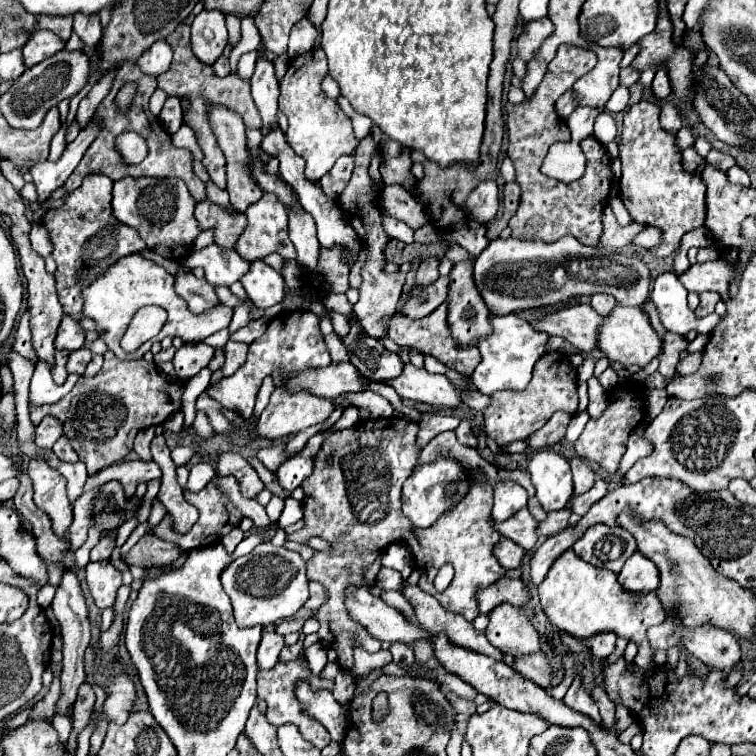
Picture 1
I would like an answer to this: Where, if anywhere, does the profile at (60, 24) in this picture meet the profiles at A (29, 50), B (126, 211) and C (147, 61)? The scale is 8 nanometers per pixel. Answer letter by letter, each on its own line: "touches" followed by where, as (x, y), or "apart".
A: touches (53, 32)
B: apart
C: apart

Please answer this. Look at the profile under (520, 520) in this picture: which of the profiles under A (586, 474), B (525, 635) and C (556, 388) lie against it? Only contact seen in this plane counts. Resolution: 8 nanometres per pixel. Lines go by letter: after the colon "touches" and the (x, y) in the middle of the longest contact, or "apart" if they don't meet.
A: apart
B: apart
C: apart

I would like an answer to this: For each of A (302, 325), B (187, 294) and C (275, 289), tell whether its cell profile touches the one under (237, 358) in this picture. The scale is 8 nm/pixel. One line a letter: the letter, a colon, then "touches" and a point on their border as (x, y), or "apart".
A: touches (241, 367)
B: apart
C: apart

